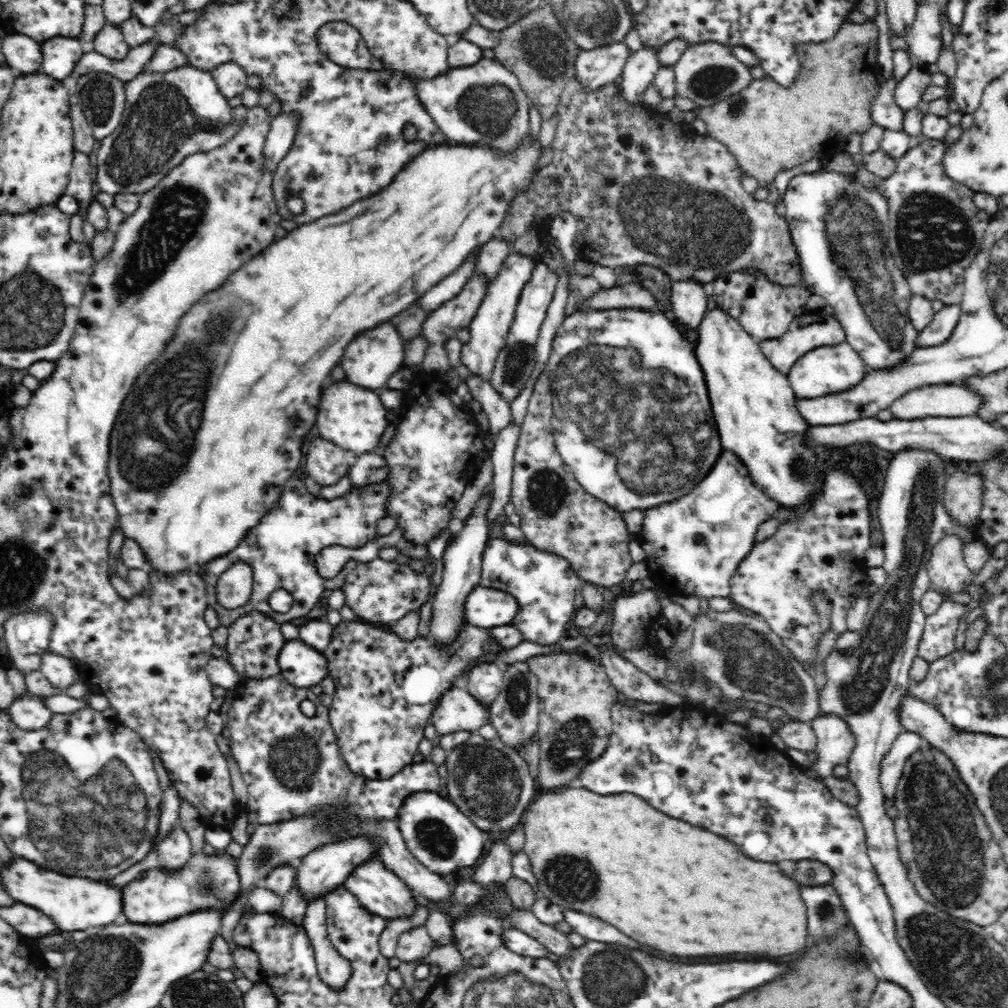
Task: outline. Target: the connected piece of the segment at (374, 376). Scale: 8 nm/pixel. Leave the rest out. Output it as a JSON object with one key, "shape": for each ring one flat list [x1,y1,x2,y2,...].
{"shape":[[388,320,388,322,356,334,345,348,345,354,341,360,346,379,364,388,371,388,374,392,383,390,387,387,391,376,404,367,405,344,394,320]]}

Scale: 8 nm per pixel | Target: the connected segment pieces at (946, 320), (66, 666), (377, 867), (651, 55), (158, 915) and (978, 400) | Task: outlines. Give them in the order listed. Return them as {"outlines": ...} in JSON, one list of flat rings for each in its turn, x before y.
{"outlines":[[[944,305,934,314,930,324,918,332,917,345,924,348,944,343,952,336,960,316,960,305]],[[48,651,41,658,40,672,52,686,59,688,62,692,80,678,80,670,71,658]],[[379,858,364,860,362,864,358,864,344,880,343,885,366,910,384,919,410,916,416,910,417,903,411,888]],[[642,46,640,50,632,52,623,68,621,78,622,95,626,99,642,102,644,90,653,84,656,72,660,68,658,48]],[[204,853,194,854,194,856,192,856,192,858,190,858,190,860,188,860,188,862,186,862,182,868,178,868,176,870,166,870,160,867,146,870,140,879,132,880,132,882,130,882,130,884,126,884,126,886,124,886,124,890,122,890,122,896,124,896,124,914,126,914,128,921,132,920,133,924,138,922,138,925,158,925,164,922,168,922,169,919,174,919,178,915,188,914,190,911,196,911,197,909,203,909,204,907,224,907,227,912,230,906,235,904,235,900,238,898,238,894,240,894,240,877,238,877,237,859,229,856,227,853,212,854,210,856]],[[958,384,924,386,904,394,890,404,894,419,976,415,984,404,983,394,972,386]]]}

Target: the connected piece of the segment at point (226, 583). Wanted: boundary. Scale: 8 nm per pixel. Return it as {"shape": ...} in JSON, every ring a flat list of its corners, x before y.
{"shape":[[245,562,229,566,218,580,216,598,224,607,236,609,248,602,253,592,252,568]]}

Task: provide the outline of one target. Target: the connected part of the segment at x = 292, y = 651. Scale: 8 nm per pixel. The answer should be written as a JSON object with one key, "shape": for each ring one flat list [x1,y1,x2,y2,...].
{"shape":[[287,639,278,654,278,664,282,676,296,687,314,686,330,675,323,653,300,639]]}

